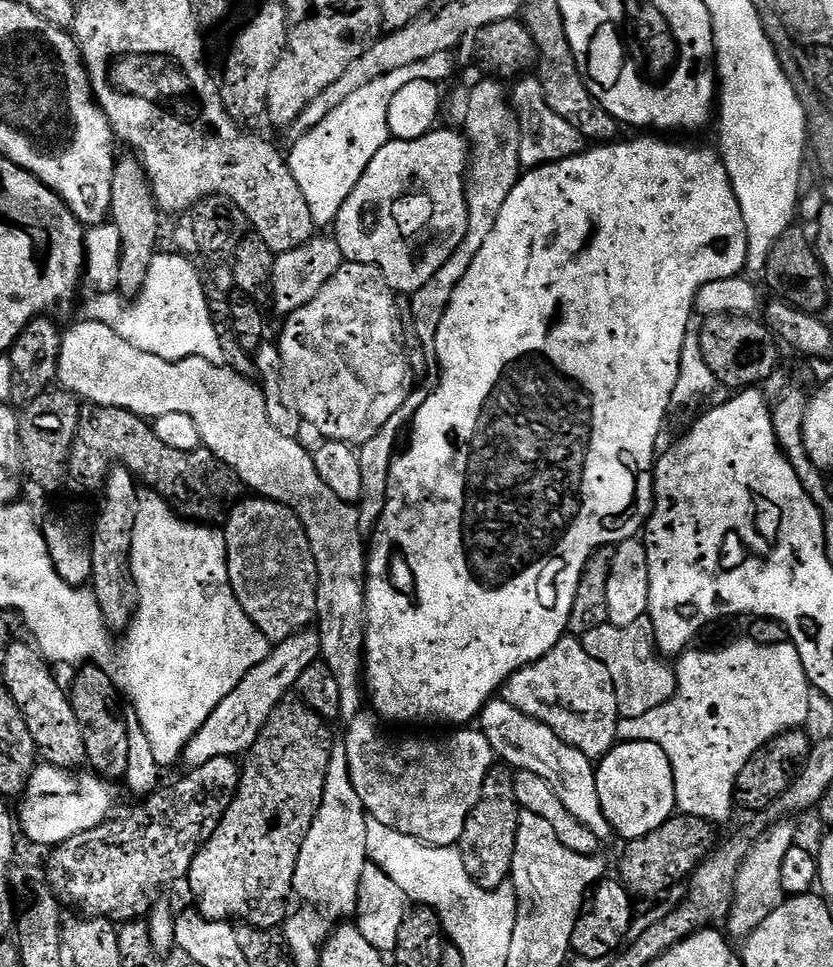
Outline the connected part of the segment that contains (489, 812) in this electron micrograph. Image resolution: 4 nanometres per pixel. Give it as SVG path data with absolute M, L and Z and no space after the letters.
M493 766L486 774L486 782L482 786L480 800L476 803L472 815L466 818L466 826L462 830L459 850L466 862L466 870L478 886L495 890L505 887L512 875L514 862L514 842L518 838L521 807L518 794L514 794L515 775L507 767Z

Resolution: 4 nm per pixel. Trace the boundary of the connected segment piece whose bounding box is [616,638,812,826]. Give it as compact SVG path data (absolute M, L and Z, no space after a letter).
M737 638L724 648L688 650L675 661L676 693L670 702L657 706L638 718L621 719L617 737L621 741L654 742L666 750L674 774L676 806L683 815L708 820L721 826L732 816L736 779L742 766L766 742L783 732L799 729L808 720L812 704L808 701L810 685L802 666L802 658L791 642L778 646L762 646L747 638Z

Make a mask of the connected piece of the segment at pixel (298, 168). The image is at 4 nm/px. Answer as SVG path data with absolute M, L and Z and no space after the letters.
M447 52L433 54L412 66L402 66L390 70L384 76L376 76L370 82L322 118L316 126L308 132L297 135L296 145L292 153L287 153L286 159L290 170L294 174L294 182L302 189L302 198L306 198L306 206L310 206L310 218L314 218L317 229L324 230L327 226L335 225L338 210L342 210L342 202L350 198L350 190L358 186L358 178L370 166L370 158L382 150L390 139L388 135L388 111L390 98L406 86L411 80L434 80L445 82L452 76L452 59Z

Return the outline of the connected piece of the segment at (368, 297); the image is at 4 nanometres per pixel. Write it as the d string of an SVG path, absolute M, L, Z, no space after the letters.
M346 262L338 270L338 274L334 274L334 278L330 278L330 282L326 282L326 286L318 290L318 298L314 298L314 302L302 306L302 310L294 310L283 321L284 329L280 332L280 360L284 363L289 378L292 379L293 390L296 391L294 393L296 409L300 411L301 421L307 427L309 424L310 427L317 428L324 435L325 441L349 446L370 442L370 438L374 438L374 434L378 434L378 430L382 430L382 426L386 426L386 422L390 422L390 418L394 418L394 414L398 414L407 405L404 403L412 392L412 364L408 361L407 350L404 349L404 328L400 325L400 308L396 305L396 300L398 300L397 293L393 292L392 287L386 282L382 270L369 264Z

